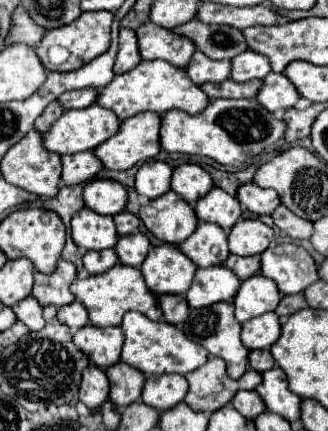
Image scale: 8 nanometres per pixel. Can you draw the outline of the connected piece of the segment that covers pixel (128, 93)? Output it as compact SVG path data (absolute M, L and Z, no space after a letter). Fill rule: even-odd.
M153 60L153 62L141 62L139 66L135 66L131 72L119 74L111 80L111 84L107 84L107 88L101 88L95 100L101 108L107 108L111 112L115 112L115 116L119 120L127 120L139 112L157 112L163 114L167 110L183 110L187 114L199 114L203 112L203 108L207 108L209 98L205 96L205 92L193 84L187 78L187 72L181 68L175 68L163 60Z

